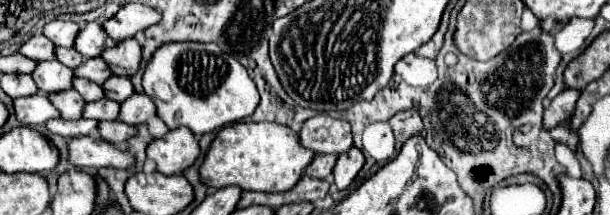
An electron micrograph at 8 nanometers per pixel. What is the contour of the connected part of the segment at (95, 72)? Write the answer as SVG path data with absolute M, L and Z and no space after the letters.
M92 58L92 60L86 60L82 66L78 66L74 74L80 78L88 78L102 86L112 76L112 70L108 70L108 64L102 58Z

